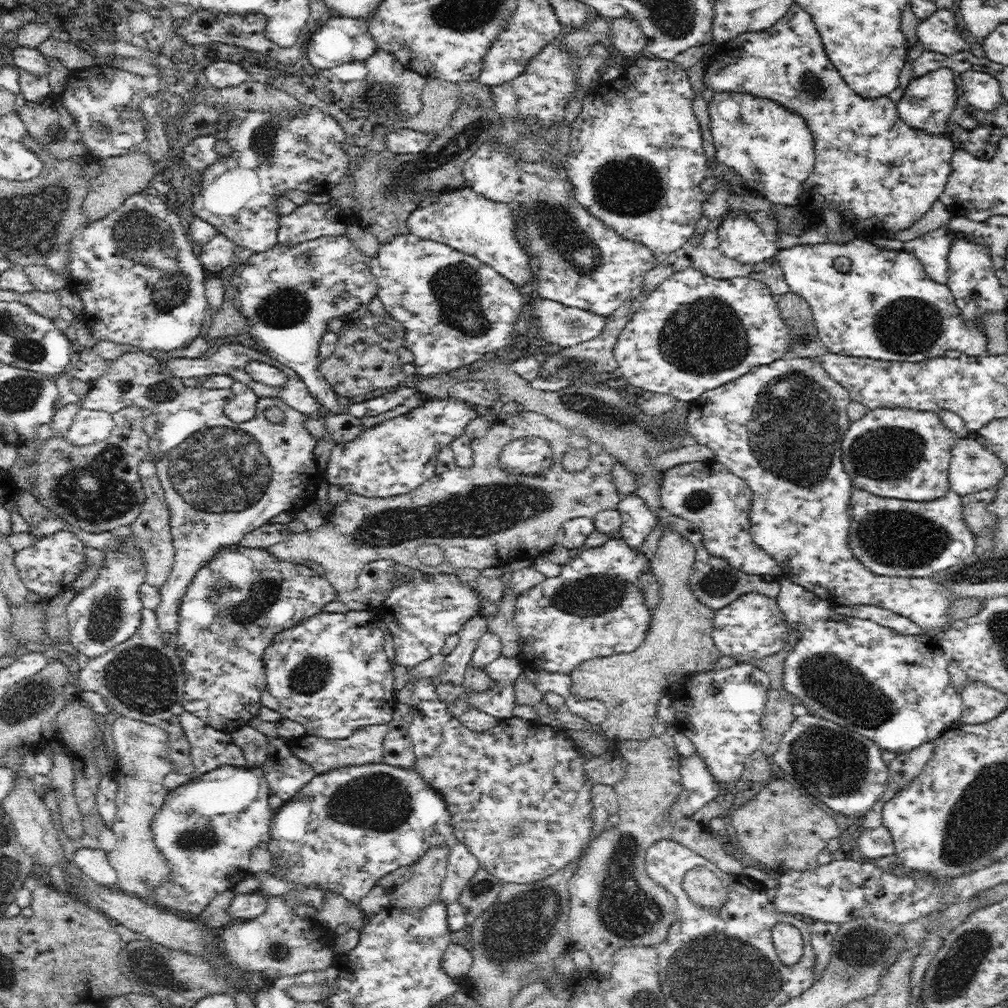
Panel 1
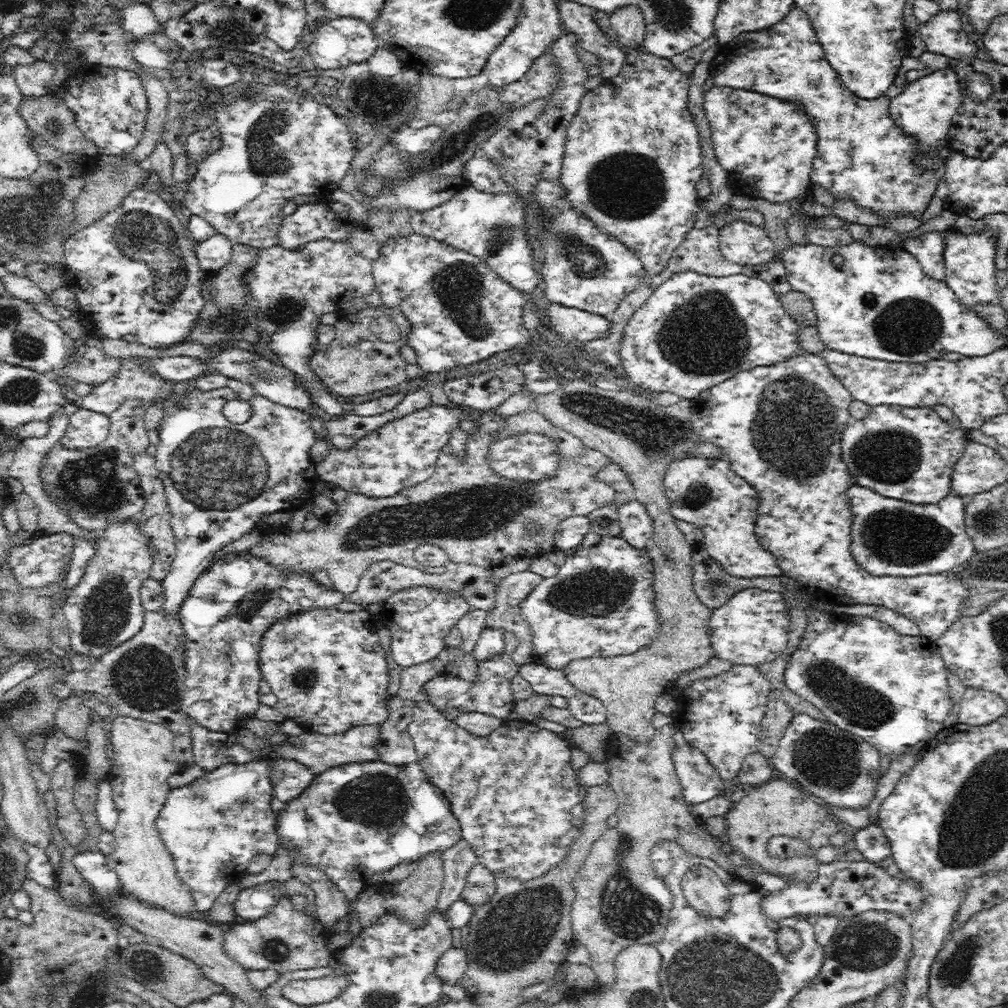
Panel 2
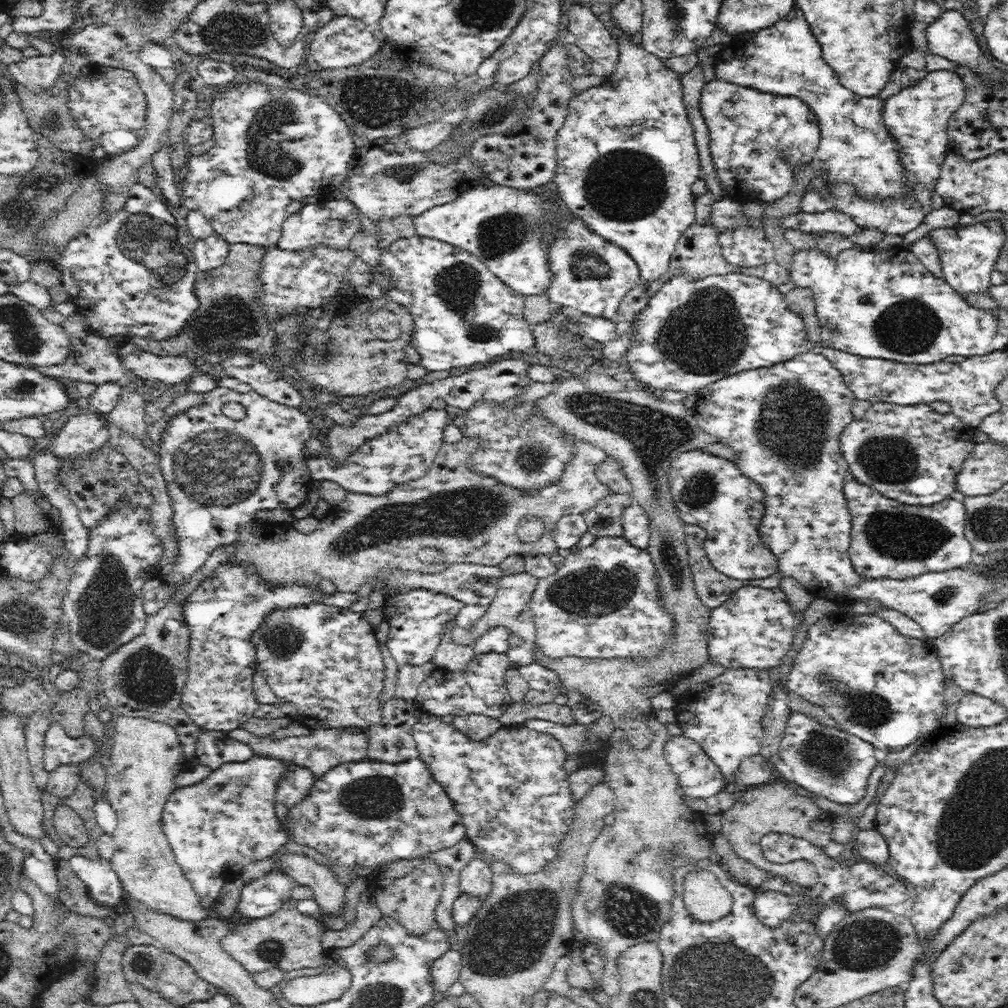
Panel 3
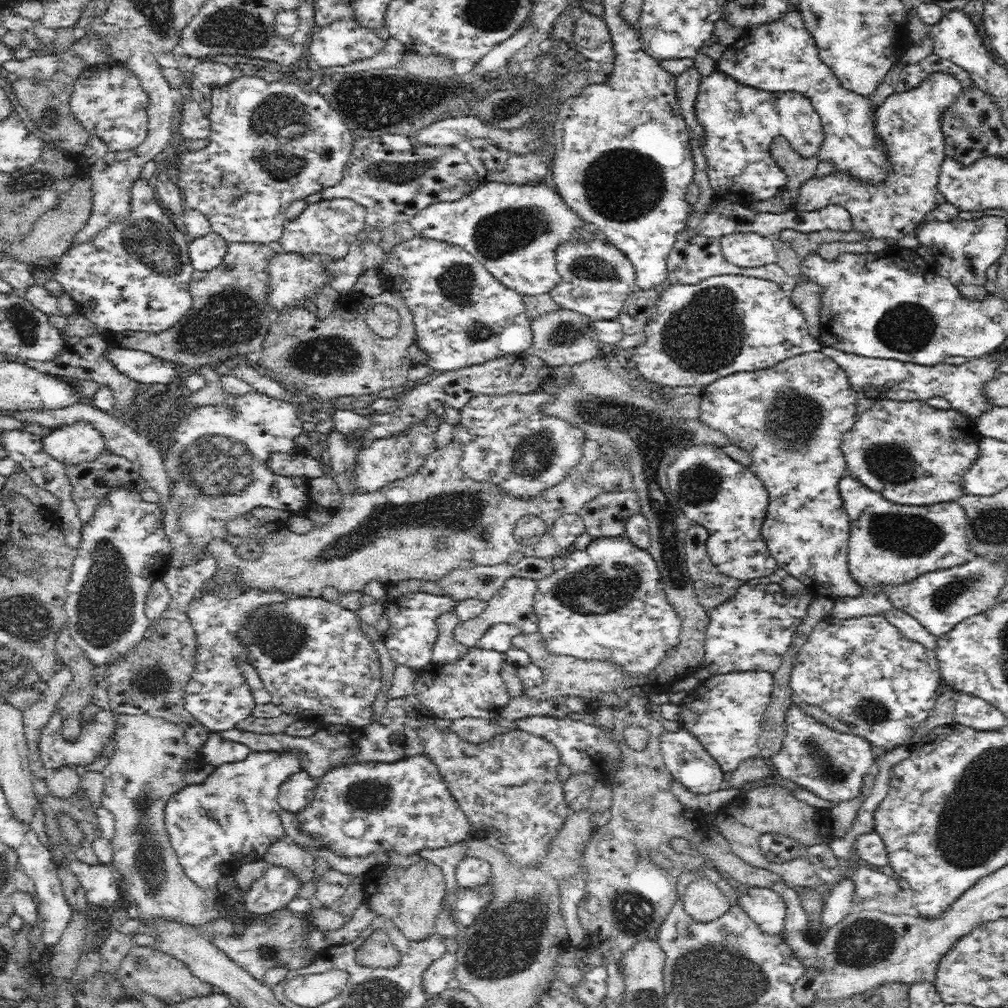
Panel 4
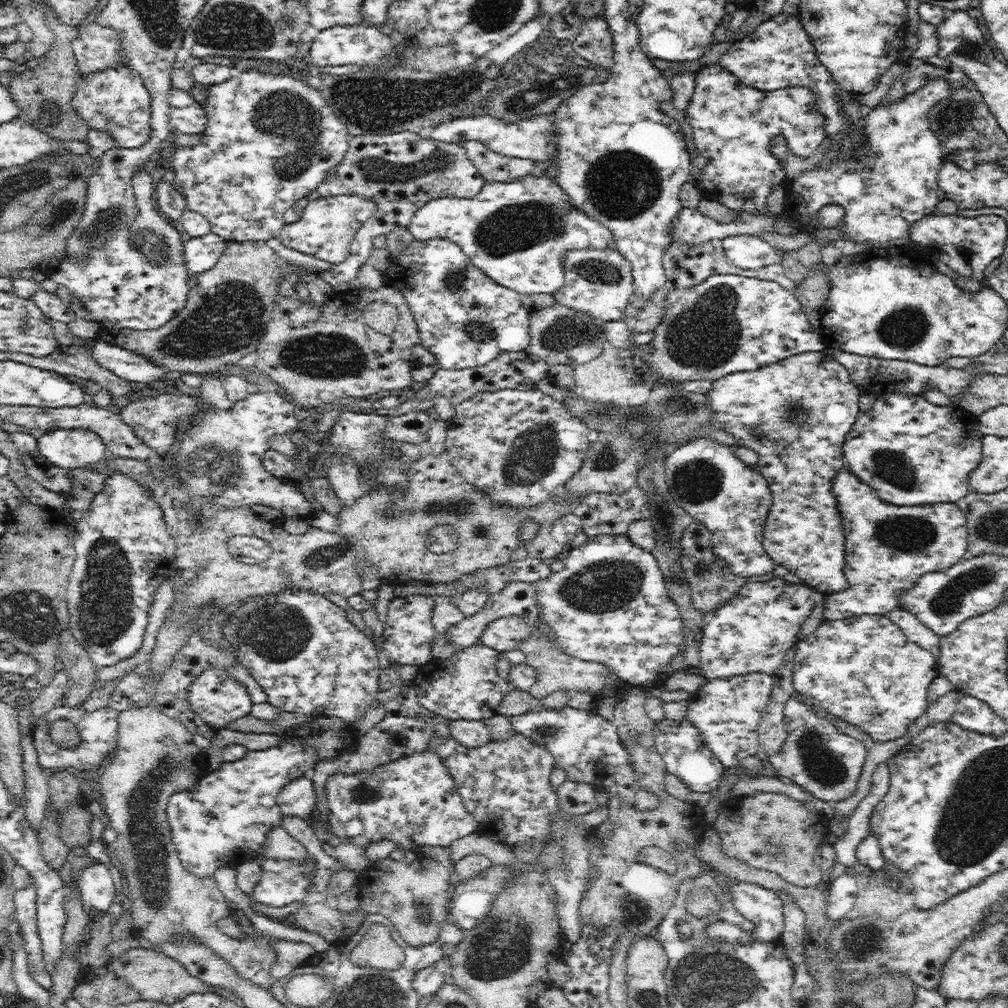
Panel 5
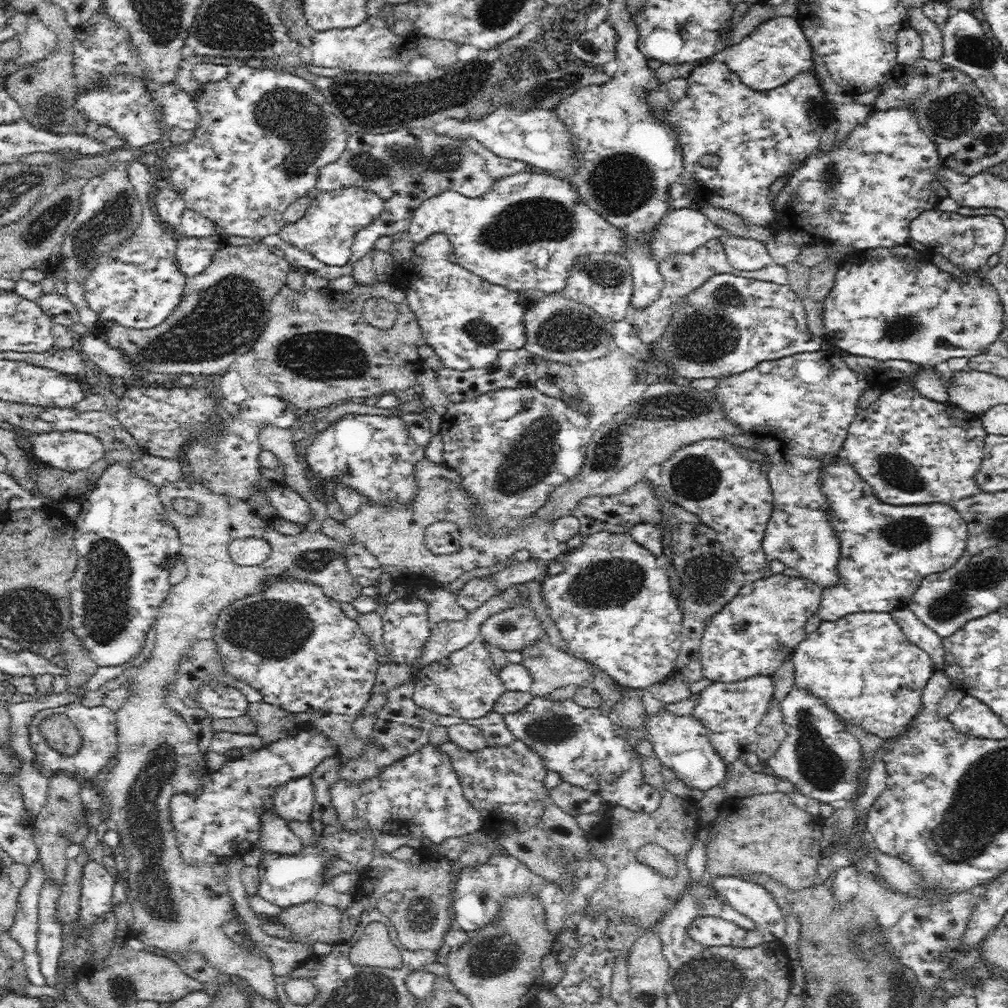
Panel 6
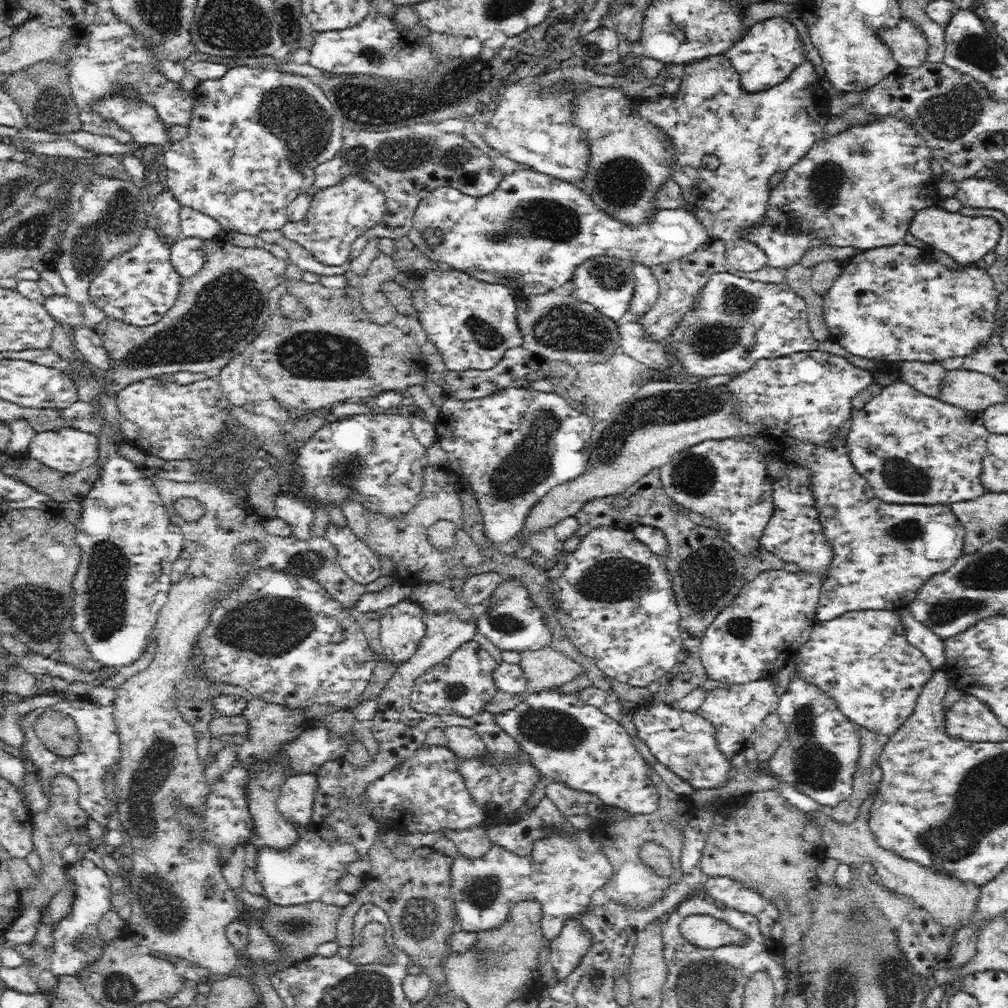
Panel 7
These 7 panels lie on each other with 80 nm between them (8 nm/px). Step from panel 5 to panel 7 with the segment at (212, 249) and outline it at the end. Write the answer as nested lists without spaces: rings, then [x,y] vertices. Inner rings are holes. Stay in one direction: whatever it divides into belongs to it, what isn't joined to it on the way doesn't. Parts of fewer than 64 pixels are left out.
[[[181,237],[170,244],[170,264],[182,279],[192,276],[203,265],[203,243],[200,238]]]

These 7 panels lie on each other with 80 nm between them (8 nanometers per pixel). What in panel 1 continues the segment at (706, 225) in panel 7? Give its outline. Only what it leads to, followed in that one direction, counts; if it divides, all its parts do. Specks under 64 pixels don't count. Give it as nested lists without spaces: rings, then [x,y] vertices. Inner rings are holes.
[[[713,91],[712,100],[707,103],[718,162],[732,168],[744,180],[748,190],[762,194],[771,203],[786,206],[798,204],[798,198],[804,194],[806,180],[814,170],[816,157],[814,135],[806,119],[777,100],[747,92]]]

